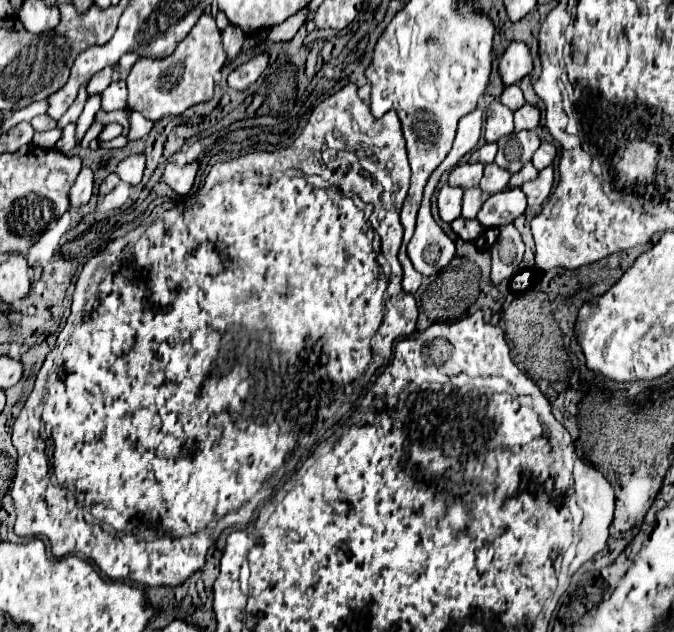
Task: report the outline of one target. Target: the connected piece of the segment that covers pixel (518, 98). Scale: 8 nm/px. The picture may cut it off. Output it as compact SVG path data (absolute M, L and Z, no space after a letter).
M514 84L514 86L506 86L506 90L502 92L502 98L500 98L500 102L502 104L506 104L512 112L516 112L518 108L522 108L524 106L524 96L522 96L522 90L518 88L518 84Z

